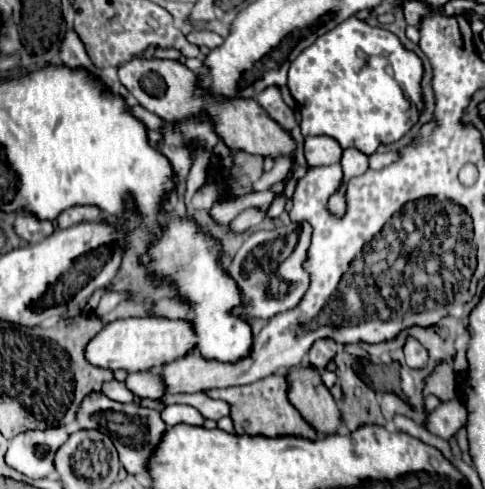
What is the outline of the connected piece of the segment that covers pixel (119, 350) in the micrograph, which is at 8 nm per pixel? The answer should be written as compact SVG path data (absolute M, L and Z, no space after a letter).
M140 317L140 319L116 319L110 321L108 325L104 325L100 329L98 335L94 335L84 349L86 359L96 365L96 367L104 367L104 369L124 369L128 373L134 371L144 371L144 367L156 367L156 363L170 363L172 359L180 359L186 353L192 353L194 347L192 343L196 343L196 335L192 335L192 327L188 327L186 319L178 319L178 321L170 321L170 319L160 319L160 317Z

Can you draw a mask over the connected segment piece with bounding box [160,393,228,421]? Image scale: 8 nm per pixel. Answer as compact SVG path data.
M164 393L160 397L160 401L164 405L172 405L172 403L186 403L186 405L192 405L196 407L206 419L222 419L228 415L228 405L224 401L216 401L216 399L210 399L206 393L192 393L192 395L186 395L186 393L180 393L180 395L170 395L170 393Z

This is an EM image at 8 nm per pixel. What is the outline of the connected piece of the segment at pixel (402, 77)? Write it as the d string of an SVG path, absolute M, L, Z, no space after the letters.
M358 17L342 21L332 31L318 37L310 47L306 47L290 65L288 89L302 109L302 135L328 135L336 139L342 149L356 147L358 151L372 155L378 145L388 145L398 141L410 131L422 111L420 95L422 63L420 59L402 47L398 37L386 29L370 27Z

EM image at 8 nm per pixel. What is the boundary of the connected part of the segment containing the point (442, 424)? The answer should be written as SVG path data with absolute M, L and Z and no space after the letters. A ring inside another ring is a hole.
M454 399L430 411L426 421L426 429L442 439L456 437L456 433L466 425L468 425L468 407Z

